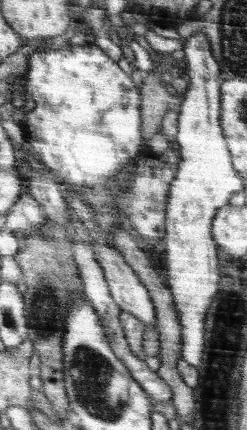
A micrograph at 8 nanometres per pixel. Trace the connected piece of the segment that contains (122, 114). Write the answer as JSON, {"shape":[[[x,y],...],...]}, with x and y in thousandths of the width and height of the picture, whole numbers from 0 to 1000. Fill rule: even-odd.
{"shape":[[[385,100],[300,109],[275,102],[247,114],[198,119],[150,116],[113,137],[109,230],[138,230],[150,244],[117,260],[109,293],[93,295],[109,344],[255,428],[385,435],[486,407],[506,379],[571,356],[571,347],[587,342],[583,230],[571,226],[571,198],[538,188],[538,165],[506,170],[486,144],[425,128]]]}

